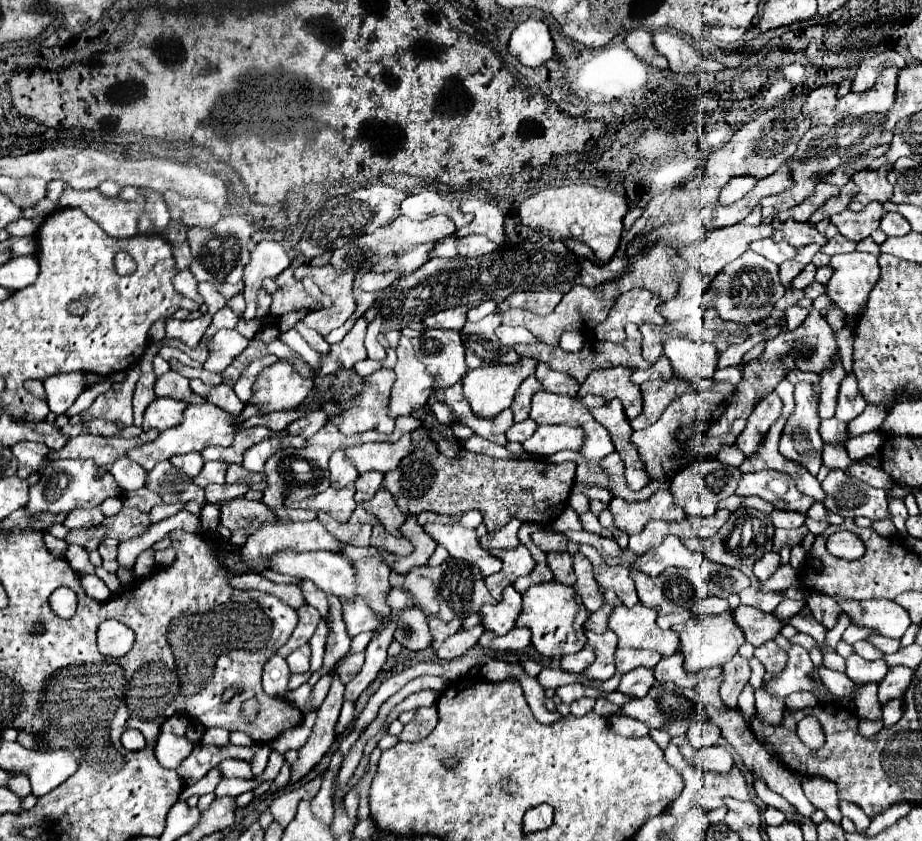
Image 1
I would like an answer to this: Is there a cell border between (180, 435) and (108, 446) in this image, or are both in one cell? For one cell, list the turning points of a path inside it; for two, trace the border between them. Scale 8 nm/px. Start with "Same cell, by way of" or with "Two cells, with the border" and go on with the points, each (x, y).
Two cells, with the border (126, 456), (127, 450), (133, 449), (135, 446), (140, 446), (144, 443), (154, 441), (154, 439), (159, 435), (159, 432)

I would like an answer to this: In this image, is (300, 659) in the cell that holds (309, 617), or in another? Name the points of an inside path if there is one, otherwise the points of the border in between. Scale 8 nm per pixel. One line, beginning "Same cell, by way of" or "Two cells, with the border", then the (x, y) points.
Two cells, with the border (286, 658), (288, 657), (288, 655), (290, 655), (290, 653), (293, 653), (296, 649), (302, 647), (302, 645), (309, 644)

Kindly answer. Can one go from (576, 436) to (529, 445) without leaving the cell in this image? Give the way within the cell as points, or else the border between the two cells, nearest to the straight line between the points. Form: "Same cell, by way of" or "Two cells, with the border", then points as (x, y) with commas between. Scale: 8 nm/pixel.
Same cell, by way of (552, 444)

